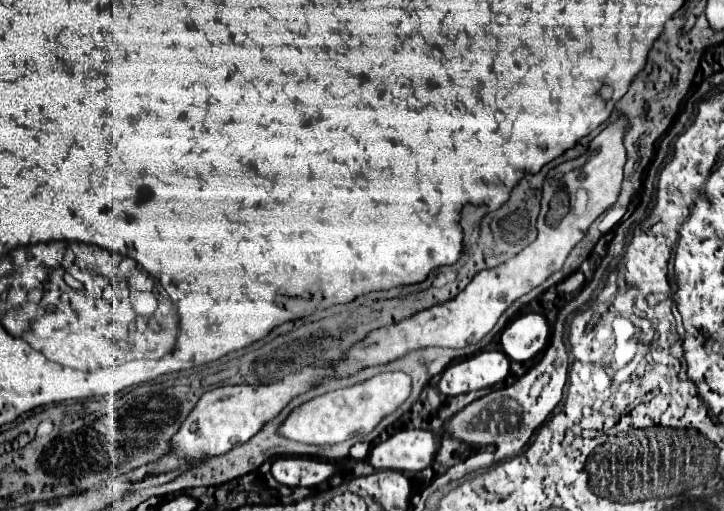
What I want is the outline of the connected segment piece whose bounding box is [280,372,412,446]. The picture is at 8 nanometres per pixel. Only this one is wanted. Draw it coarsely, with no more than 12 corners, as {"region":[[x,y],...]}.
{"region":[[376,374],[298,406],[280,434],[316,446],[372,432],[412,392]]}

